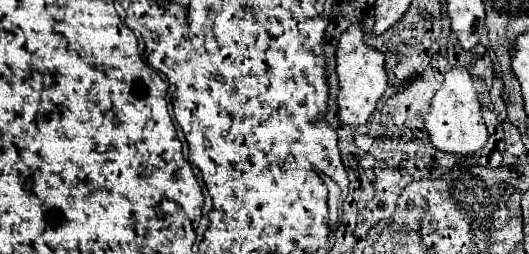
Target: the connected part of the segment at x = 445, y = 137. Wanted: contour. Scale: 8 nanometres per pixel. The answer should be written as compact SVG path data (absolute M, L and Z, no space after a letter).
M461 66L453 68L445 74L443 86L431 100L431 110L425 116L425 128L429 132L429 140L437 150L455 152L455 154L473 154L475 150L487 144L487 126L483 122L481 104L477 100L475 82L471 74Z

